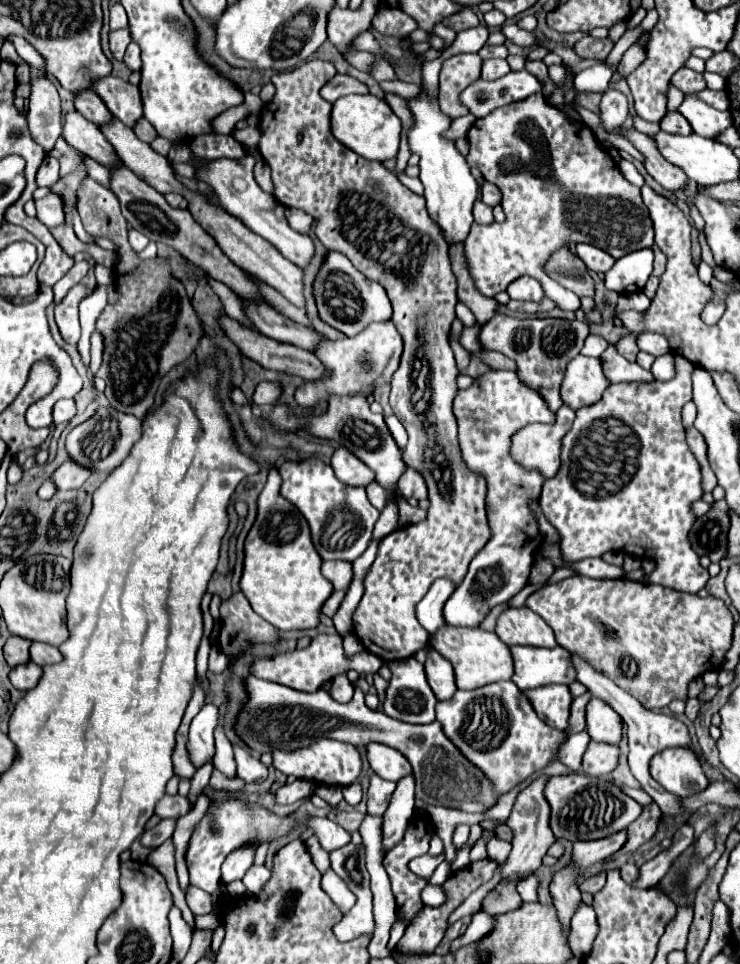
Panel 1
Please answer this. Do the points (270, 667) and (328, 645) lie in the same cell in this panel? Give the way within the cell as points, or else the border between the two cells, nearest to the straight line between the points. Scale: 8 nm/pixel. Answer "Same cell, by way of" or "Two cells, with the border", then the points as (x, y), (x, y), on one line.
Same cell, by way of (282, 665), (295, 669), (321, 662)

